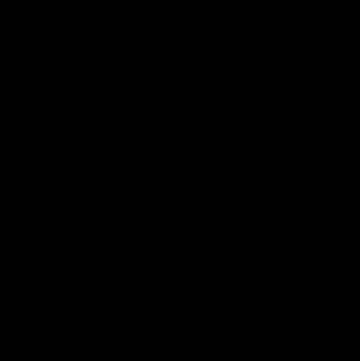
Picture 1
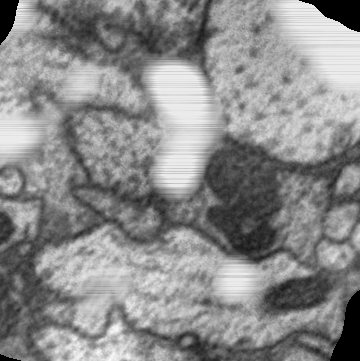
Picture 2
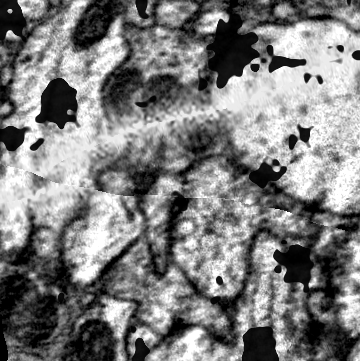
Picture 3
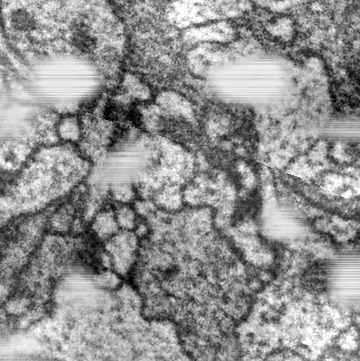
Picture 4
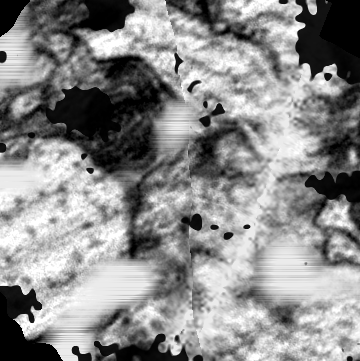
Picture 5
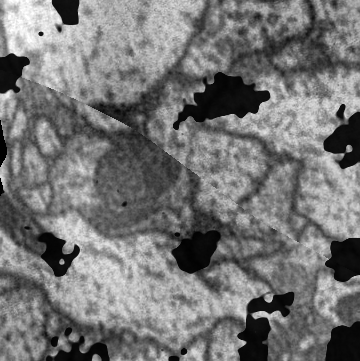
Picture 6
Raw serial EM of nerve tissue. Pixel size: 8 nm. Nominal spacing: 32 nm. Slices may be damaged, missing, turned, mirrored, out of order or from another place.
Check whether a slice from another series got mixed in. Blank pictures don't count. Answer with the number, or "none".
4

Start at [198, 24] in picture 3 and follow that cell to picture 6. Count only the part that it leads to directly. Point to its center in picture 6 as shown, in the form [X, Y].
[49, 143]

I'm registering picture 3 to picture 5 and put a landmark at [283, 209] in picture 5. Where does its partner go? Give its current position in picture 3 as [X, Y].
[143, 274]

